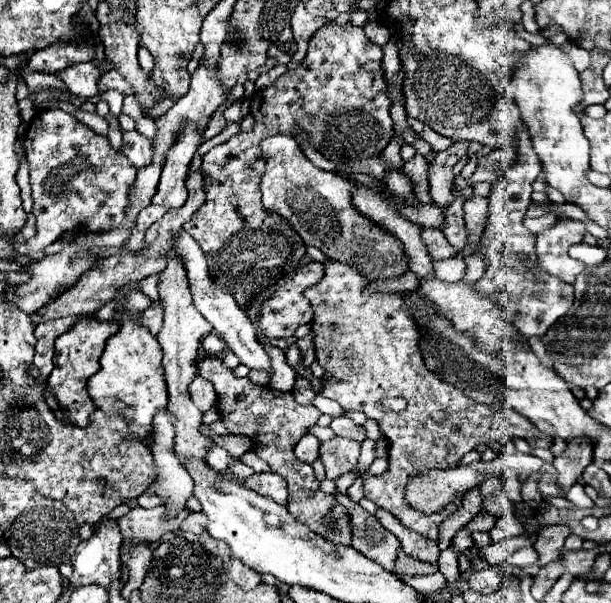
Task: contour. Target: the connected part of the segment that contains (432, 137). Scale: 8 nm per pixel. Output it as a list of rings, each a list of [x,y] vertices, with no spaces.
[[[407,119],[407,123],[409,123],[409,127],[417,133],[417,135],[421,135],[431,147],[433,147],[433,151],[443,151],[443,149],[449,149],[451,145],[453,145],[453,141],[451,139],[447,139],[447,137],[443,137],[443,135],[439,135],[437,131],[433,131],[433,129],[429,129],[427,125],[421,125],[417,119]]]

